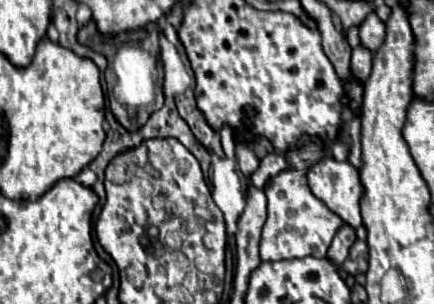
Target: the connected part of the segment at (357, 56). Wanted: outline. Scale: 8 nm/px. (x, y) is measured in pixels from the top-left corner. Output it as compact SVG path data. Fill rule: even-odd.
M358 44L354 50L352 50L352 62L350 62L350 68L352 68L352 74L360 80L360 82L366 82L370 72L372 72L372 52Z

